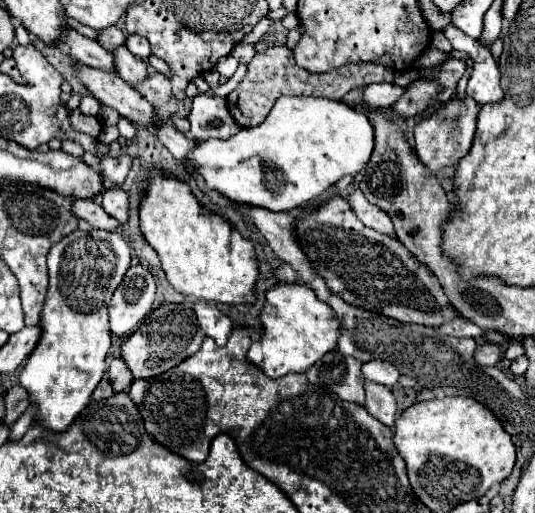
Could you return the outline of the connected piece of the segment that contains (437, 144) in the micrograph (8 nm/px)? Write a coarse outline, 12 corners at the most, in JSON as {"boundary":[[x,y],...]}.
{"boundary":[[453,96],[417,122],[431,172],[469,152],[479,104]]}

